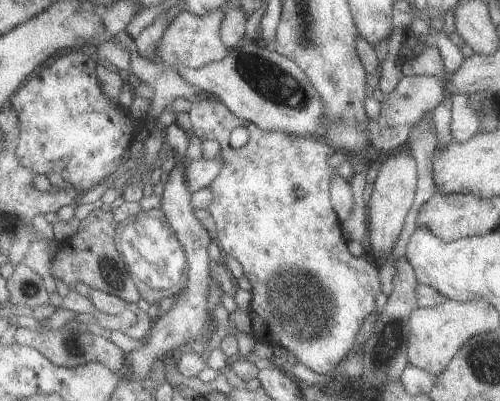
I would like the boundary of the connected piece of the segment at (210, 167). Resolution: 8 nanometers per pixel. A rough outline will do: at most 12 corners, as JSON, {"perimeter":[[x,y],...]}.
{"perimeter":[[220,154],[211,160],[178,157],[190,194],[219,174]]}

